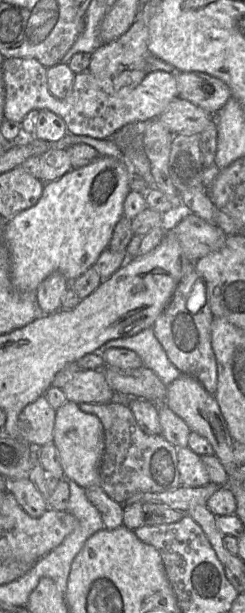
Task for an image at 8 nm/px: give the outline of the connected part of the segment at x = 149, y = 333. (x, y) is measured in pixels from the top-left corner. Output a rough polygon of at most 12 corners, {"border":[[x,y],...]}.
{"border":[[151,327],[109,340],[102,350],[128,348],[165,385],[182,374],[168,358]]}

